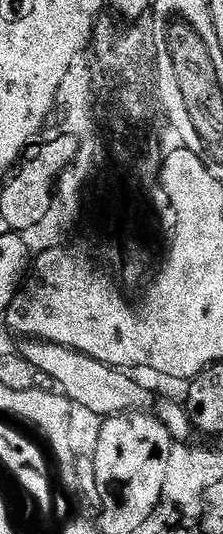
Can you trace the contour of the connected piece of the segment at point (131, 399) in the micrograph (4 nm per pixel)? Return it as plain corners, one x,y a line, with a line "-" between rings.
25,341
20,345
22,347
19,347
19,354
27,357
31,365
35,365
38,376
45,378
46,375
51,382
58,383
60,393
65,395
75,408
90,411
93,415
101,415
100,417
152,412
169,430
169,436
177,445
187,442
195,435
189,413
180,402
177,404
173,399
156,399
147,388
140,387
129,376
132,374
116,367
108,367
105,363
95,361
90,355
84,355
70,347
40,341

